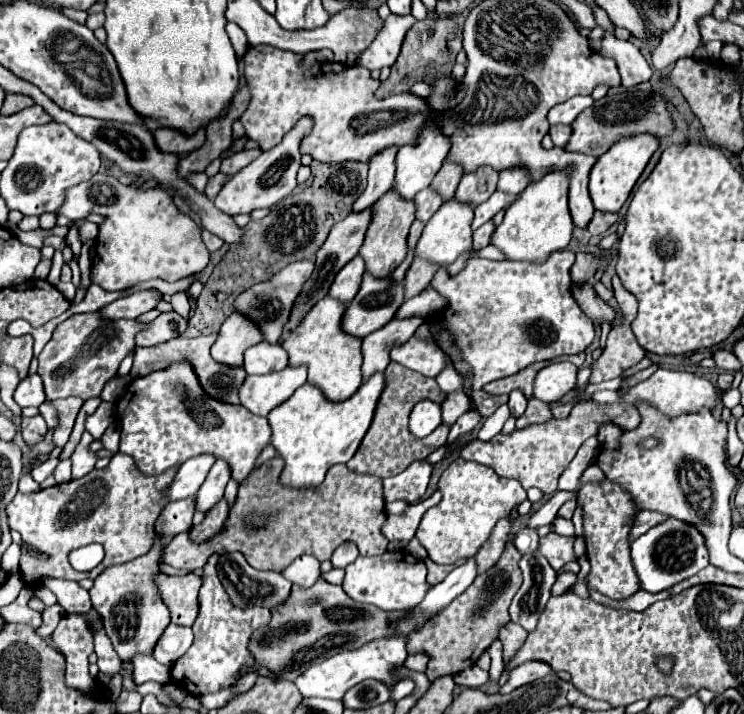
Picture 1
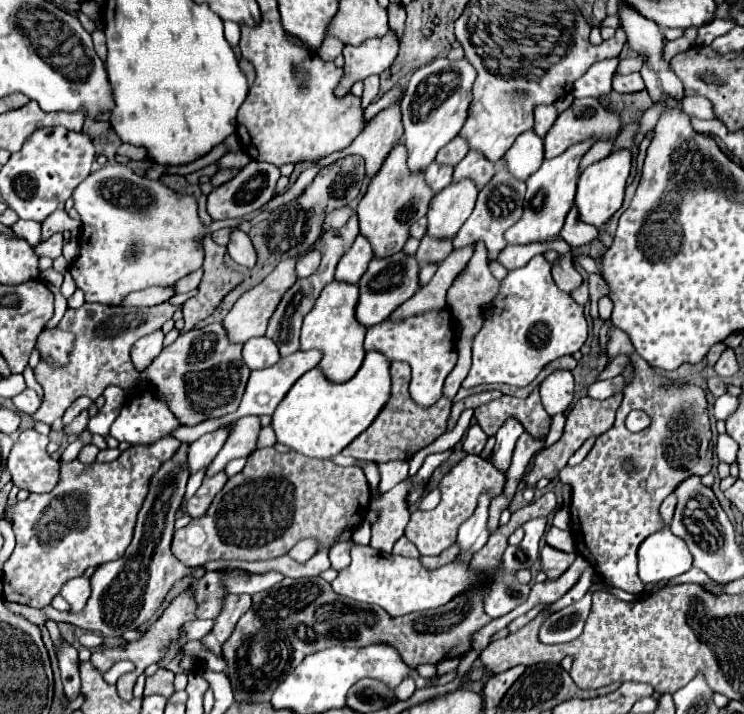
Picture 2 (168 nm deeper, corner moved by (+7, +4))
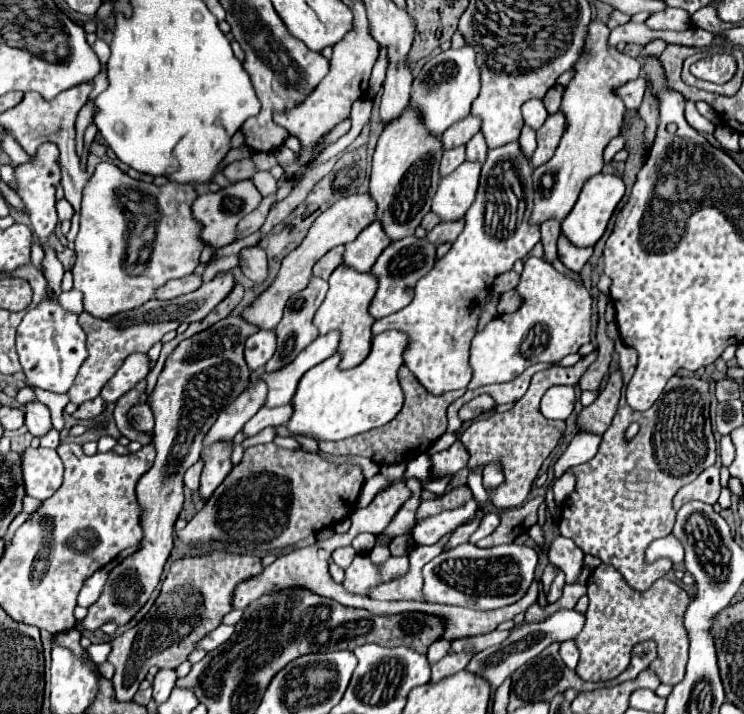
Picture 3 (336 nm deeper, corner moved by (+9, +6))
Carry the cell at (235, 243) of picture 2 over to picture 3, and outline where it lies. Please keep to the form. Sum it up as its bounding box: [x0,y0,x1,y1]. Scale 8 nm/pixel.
[240,247,268,283]

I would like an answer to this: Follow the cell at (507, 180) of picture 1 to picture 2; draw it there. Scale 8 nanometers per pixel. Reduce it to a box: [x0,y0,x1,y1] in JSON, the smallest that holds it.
[501,133,544,181]

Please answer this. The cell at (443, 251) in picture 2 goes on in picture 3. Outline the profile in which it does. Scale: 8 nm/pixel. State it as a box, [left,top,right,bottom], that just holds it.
[428,219,464,245]

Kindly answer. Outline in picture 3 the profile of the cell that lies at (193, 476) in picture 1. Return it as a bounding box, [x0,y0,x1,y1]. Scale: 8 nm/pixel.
[204,381,268,445]

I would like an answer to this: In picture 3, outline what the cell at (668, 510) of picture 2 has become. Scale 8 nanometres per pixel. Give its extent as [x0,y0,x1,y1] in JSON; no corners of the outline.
[674,465,721,511]

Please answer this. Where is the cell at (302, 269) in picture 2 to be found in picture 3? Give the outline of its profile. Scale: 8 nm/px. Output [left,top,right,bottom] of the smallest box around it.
[314,247,344,279]

